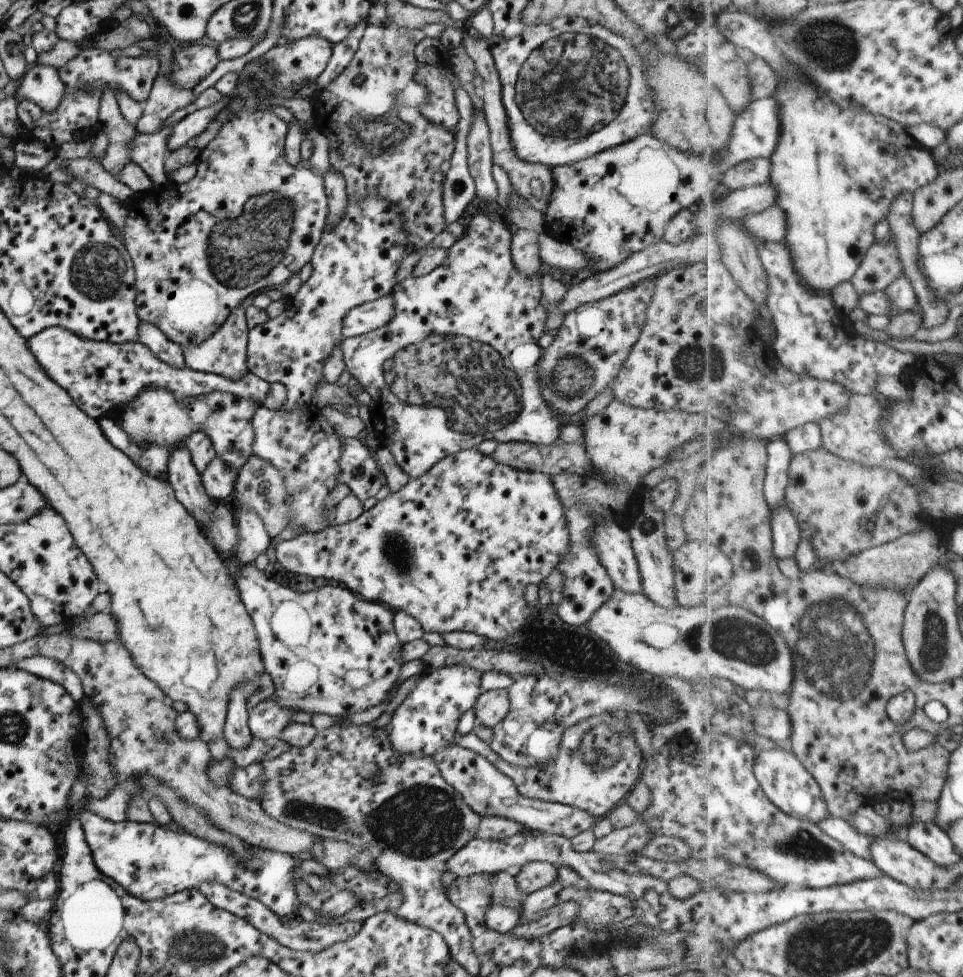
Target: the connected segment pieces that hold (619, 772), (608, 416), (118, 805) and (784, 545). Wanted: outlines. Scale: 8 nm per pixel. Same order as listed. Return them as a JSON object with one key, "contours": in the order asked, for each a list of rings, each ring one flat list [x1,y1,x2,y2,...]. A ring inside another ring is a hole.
{"contours":[[[603,712,603,716,595,716,595,720,587,720,587,724,579,724,567,730,563,734,563,740,560,740,561,750,550,763,527,768,516,767,501,760,474,733,454,733,452,742,483,756,502,775,513,781,521,796,569,805,587,812,596,820,605,817,614,806,625,800,626,794,640,778,644,760,631,732,621,722,621,716,611,716,611,712]],[[613,399,600,413,588,418,581,427,584,444,586,447,586,457,590,459,588,475,564,472,550,476,553,490,562,508,563,516,566,520,568,530,568,549,562,555,555,568,562,574,562,599,556,606,556,613,565,624,585,625,589,617,605,602,613,592,614,586,605,572,605,568,599,562,597,553,592,547,592,531,600,523,615,523,617,526,621,521,613,514,613,508,625,508,631,502,629,492,642,492,645,486,641,483,641,478,661,466,667,461,671,461,669,456,673,450,677,450,681,444,688,451,696,445,710,441,717,432,719,426,715,421,705,421,695,417,694,414,682,411,681,409,657,410,654,408,642,409,641,407,629,406]],[[137,780,121,781,105,796,83,798,83,808,114,823,123,821,128,800,141,790]],[[788,506,772,510,772,530,774,553,779,560,795,557,802,541,802,530,798,518]]]}

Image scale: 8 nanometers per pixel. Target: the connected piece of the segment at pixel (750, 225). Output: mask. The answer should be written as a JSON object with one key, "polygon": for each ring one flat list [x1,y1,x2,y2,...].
{"polygon":[[777,204,763,212,746,216,742,225,760,242,782,243,787,236,787,215]]}

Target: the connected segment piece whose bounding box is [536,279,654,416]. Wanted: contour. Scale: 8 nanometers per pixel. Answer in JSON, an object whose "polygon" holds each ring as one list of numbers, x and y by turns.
{"polygon":[[643,279,597,302,585,303,564,314,551,344,541,350,536,378,544,403,557,416,583,412,587,403,609,385,635,344,654,289,653,279]]}

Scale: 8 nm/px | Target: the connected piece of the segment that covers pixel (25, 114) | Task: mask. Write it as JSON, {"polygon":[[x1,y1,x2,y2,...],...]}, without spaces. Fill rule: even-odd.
{"polygon":[[83,49,62,67,57,69,60,79,64,82,64,95,56,108,48,114,34,102,16,100,16,115,22,130,29,127,31,138,46,145,48,139,53,141,55,148,61,143,73,141,73,136,81,132,98,129,98,106,103,86,121,88,134,101,143,101,148,97,154,78,158,74,158,54,153,50,144,51,137,57,123,57,114,60,108,51,103,49]]}

